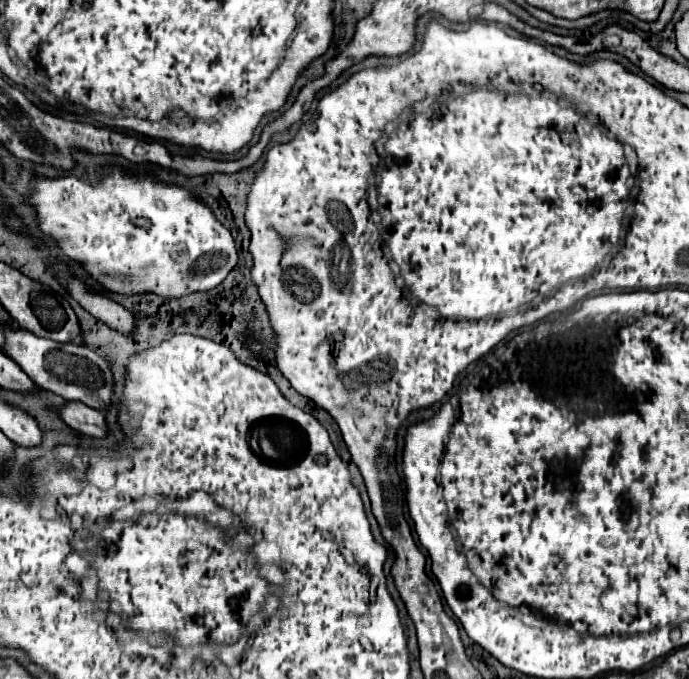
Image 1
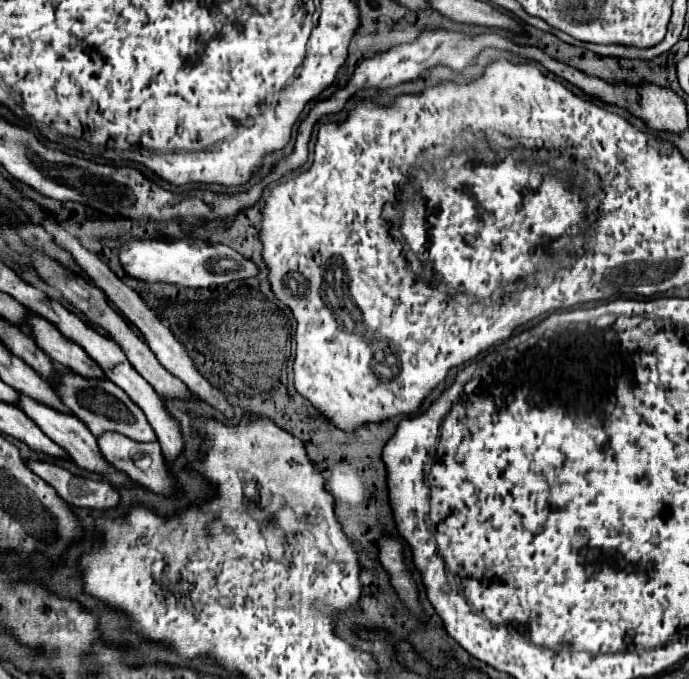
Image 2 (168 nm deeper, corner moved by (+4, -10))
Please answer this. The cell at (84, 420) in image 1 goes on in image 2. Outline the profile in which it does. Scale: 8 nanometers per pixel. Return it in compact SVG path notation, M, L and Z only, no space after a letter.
M105 431L103 435L97 437L97 445L99 445L99 451L105 457L105 461L109 465L113 465L117 471L125 471L125 475L129 475L133 481L149 487L155 493L163 493L163 495L173 493L173 481L167 475L167 469L163 463L163 453L161 453L161 447L157 441L139 443L139 441L133 441L125 435L119 435L115 431Z

